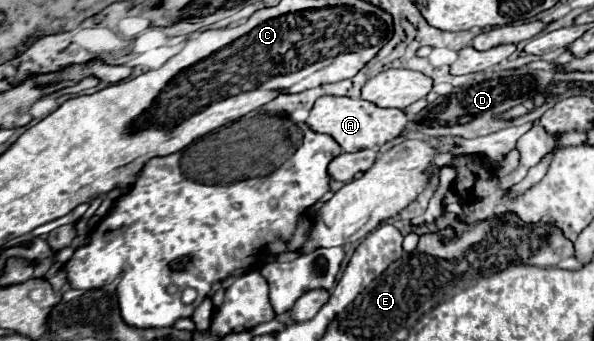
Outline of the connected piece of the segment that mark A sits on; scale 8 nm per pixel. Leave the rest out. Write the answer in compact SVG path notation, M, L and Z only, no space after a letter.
M319 98L309 112L307 124L315 132L329 134L345 152L359 152L365 148L377 150L379 146L401 136L407 128L407 116L399 108L381 108L363 98Z

